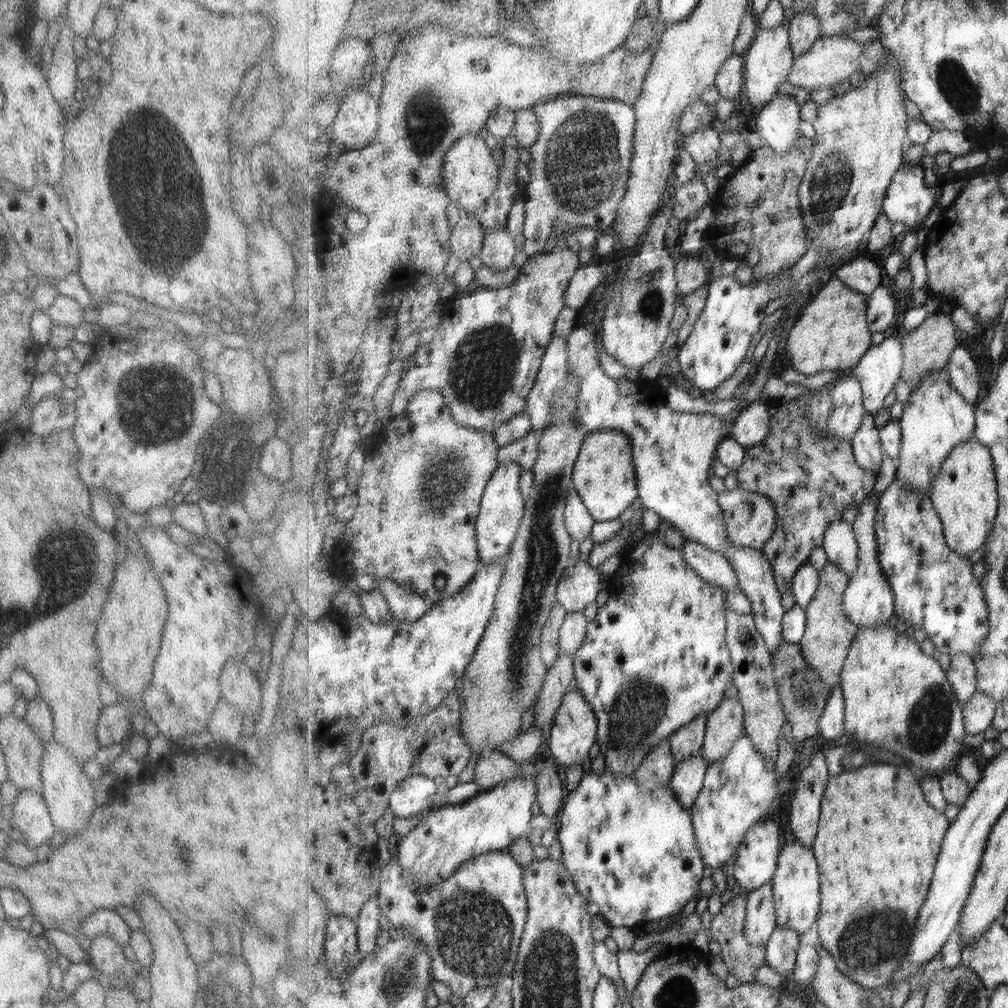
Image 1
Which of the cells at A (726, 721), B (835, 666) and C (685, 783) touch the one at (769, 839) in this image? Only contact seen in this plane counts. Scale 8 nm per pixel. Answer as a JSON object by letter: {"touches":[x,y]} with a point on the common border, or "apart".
{"A":"apart","B":"apart","C":"apart"}

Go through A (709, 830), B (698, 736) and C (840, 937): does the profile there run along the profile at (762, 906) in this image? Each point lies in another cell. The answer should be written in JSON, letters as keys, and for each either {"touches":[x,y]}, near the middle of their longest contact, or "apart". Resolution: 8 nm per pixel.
{"A":"apart","B":"apart","C":"apart"}

